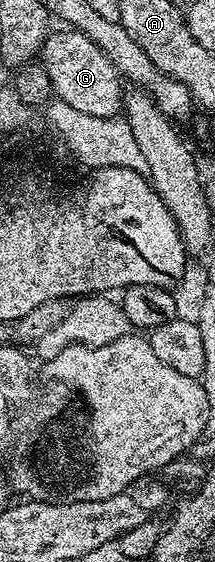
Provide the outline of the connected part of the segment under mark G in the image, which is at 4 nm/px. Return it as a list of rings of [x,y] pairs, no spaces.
[[[67,26],[59,30],[61,32],[49,31],[38,57],[50,78],[53,97],[66,102],[66,106],[74,106],[74,110],[79,110],[81,114],[94,114],[100,118],[117,115],[122,108],[125,89],[120,88],[122,77],[110,58],[106,58],[106,54],[102,54],[102,50],[98,50],[86,34]]]

